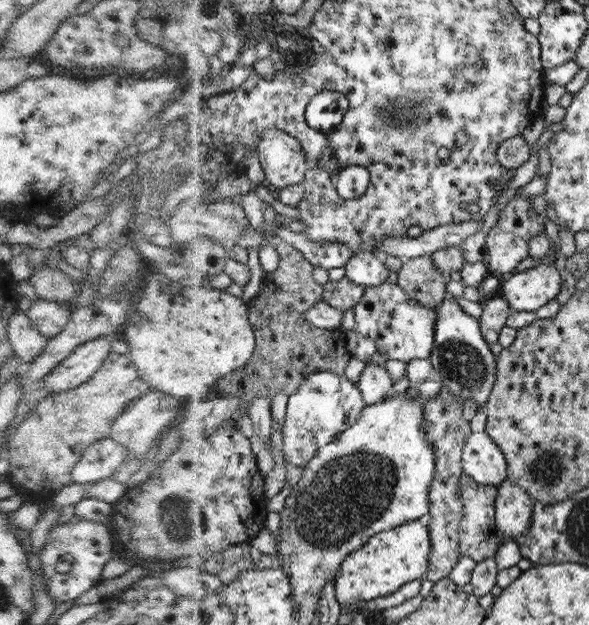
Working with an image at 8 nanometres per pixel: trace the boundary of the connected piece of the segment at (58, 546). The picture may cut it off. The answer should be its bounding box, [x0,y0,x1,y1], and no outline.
[38,515,116,603]

